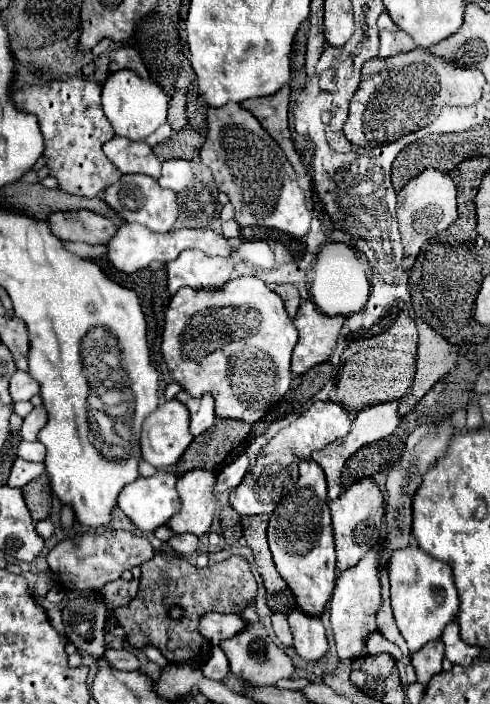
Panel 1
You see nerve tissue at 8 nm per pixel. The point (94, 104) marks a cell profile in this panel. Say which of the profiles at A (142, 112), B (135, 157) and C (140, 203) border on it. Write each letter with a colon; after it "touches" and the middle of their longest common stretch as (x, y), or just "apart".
A: touches (104, 111)
B: touches (108, 158)
C: touches (110, 184)

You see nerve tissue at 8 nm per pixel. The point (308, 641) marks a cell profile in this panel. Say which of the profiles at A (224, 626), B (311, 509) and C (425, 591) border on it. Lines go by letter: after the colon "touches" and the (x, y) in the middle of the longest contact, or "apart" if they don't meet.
A: apart
B: touches (307, 614)
C: apart

